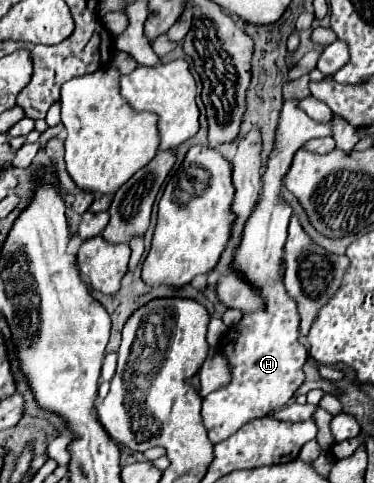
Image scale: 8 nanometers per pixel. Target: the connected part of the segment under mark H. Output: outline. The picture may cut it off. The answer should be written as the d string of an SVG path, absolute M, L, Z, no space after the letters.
M285 101L281 109L281 119L277 127L277 143L275 151L269 159L269 167L263 175L263 191L261 199L249 217L249 223L245 225L245 235L241 239L241 247L233 253L233 263L239 273L243 273L265 297L267 305L265 309L259 309L257 313L243 315L243 319L229 329L229 333L221 341L223 353L229 357L229 365L233 371L233 381L223 387L221 391L215 391L203 399L203 425L209 433L209 439L213 443L225 441L231 437L237 429L241 429L251 419L265 417L279 407L287 405L287 401L293 397L295 389L303 383L303 365L307 359L305 345L299 343L297 327L299 327L299 315L295 309L293 299L287 297L283 281L281 281L281 255L283 245L287 239L287 225L291 217L291 207L283 201L283 177L287 173L287 167L295 155L295 151L301 147L301 143L313 139L313 137L327 137L331 135L332 126L329 123L313 123L303 111L297 109L297 101Z

